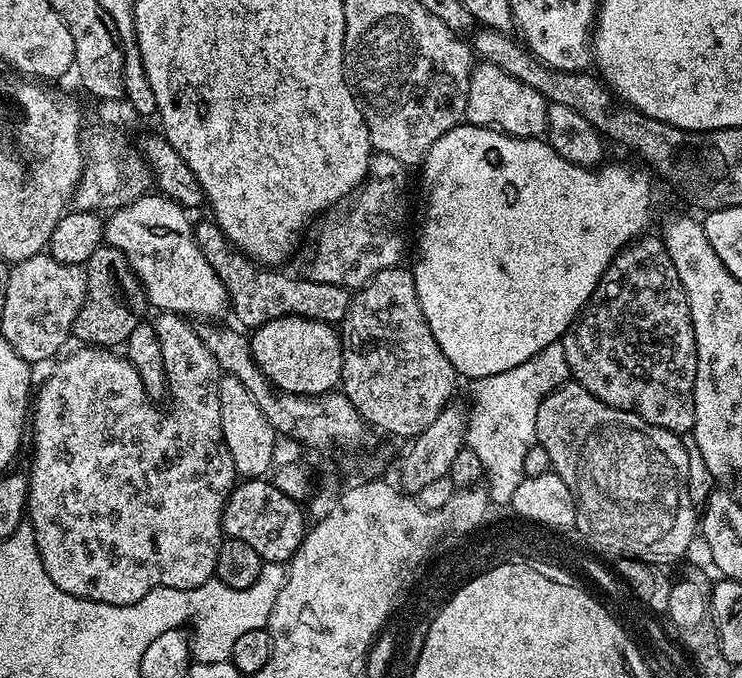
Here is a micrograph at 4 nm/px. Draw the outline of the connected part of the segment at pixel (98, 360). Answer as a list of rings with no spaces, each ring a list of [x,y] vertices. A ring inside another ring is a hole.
[[[165,312],[164,328],[162,324],[162,343],[164,346],[164,369],[168,375],[168,391],[170,393],[170,401],[172,400],[172,409],[169,412],[159,412],[157,405],[148,396],[142,384],[142,378],[138,376],[138,370],[129,362],[127,355],[121,354],[119,351],[109,350],[106,348],[98,348],[95,346],[77,347],[77,352],[72,352],[48,377],[44,380],[44,385],[37,387],[34,392],[34,399],[30,404],[30,440],[32,436],[32,469],[27,469],[28,478],[28,507],[26,509],[27,523],[32,525],[34,530],[34,538],[36,539],[36,549],[42,558],[42,566],[46,570],[46,574],[50,574],[50,582],[54,582],[54,586],[58,586],[62,590],[66,590],[66,594],[74,594],[80,596],[84,600],[97,600],[99,604],[113,604],[114,606],[130,606],[134,602],[138,602],[142,598],[146,598],[146,594],[150,594],[150,590],[155,588],[177,588],[178,590],[190,590],[202,586],[208,580],[213,579],[216,575],[216,563],[218,562],[218,550],[220,545],[224,543],[226,537],[224,527],[222,526],[222,518],[224,517],[224,507],[228,501],[228,495],[231,494],[233,488],[238,483],[236,467],[234,466],[234,458],[230,458],[230,450],[224,441],[222,434],[222,410],[218,406],[218,386],[220,385],[220,377],[222,375],[218,362],[214,358],[214,354],[210,354],[210,350],[206,346],[206,342],[200,337],[199,331],[194,327],[191,328],[189,321],[181,316],[178,312]]]

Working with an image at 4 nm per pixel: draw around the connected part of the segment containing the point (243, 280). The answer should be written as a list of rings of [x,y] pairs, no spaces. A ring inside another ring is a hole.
[[[207,219],[195,221],[196,241],[202,254],[206,254],[206,262],[210,262],[210,267],[214,274],[218,274],[226,290],[231,315],[236,315],[245,324],[245,329],[258,329],[266,322],[274,322],[274,318],[283,316],[301,316],[321,320],[333,326],[343,321],[348,307],[352,304],[353,293],[349,289],[307,278],[299,280],[296,276],[287,276],[280,272],[284,270],[277,270],[272,266],[258,266],[246,253],[228,243],[224,231],[217,226],[215,219]]]

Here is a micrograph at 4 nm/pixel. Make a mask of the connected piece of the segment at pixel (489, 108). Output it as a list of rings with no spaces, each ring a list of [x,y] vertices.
[[[480,62],[472,69],[464,120],[497,128],[508,136],[540,138],[548,131],[548,106],[548,101],[538,94],[538,90],[518,82],[518,78],[510,78],[510,74],[506,74],[506,70],[498,70],[498,66]]]

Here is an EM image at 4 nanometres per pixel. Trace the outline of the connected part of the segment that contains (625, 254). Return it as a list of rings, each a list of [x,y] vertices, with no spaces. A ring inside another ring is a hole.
[[[645,234],[632,241],[618,253],[610,262],[610,266],[602,274],[594,294],[588,299],[588,305],[581,310],[573,324],[568,327],[562,337],[565,348],[566,362],[571,379],[582,385],[590,394],[594,394],[602,402],[614,406],[618,410],[626,410],[638,414],[646,422],[658,426],[662,430],[670,430],[677,434],[691,433],[696,417],[694,406],[694,382],[696,381],[696,339],[694,338],[694,326],[690,318],[690,306],[686,298],[686,290],[682,286],[682,278],[678,278],[678,270],[674,270],[674,262],[670,262],[670,254],[666,250],[663,239],[659,235]]]

